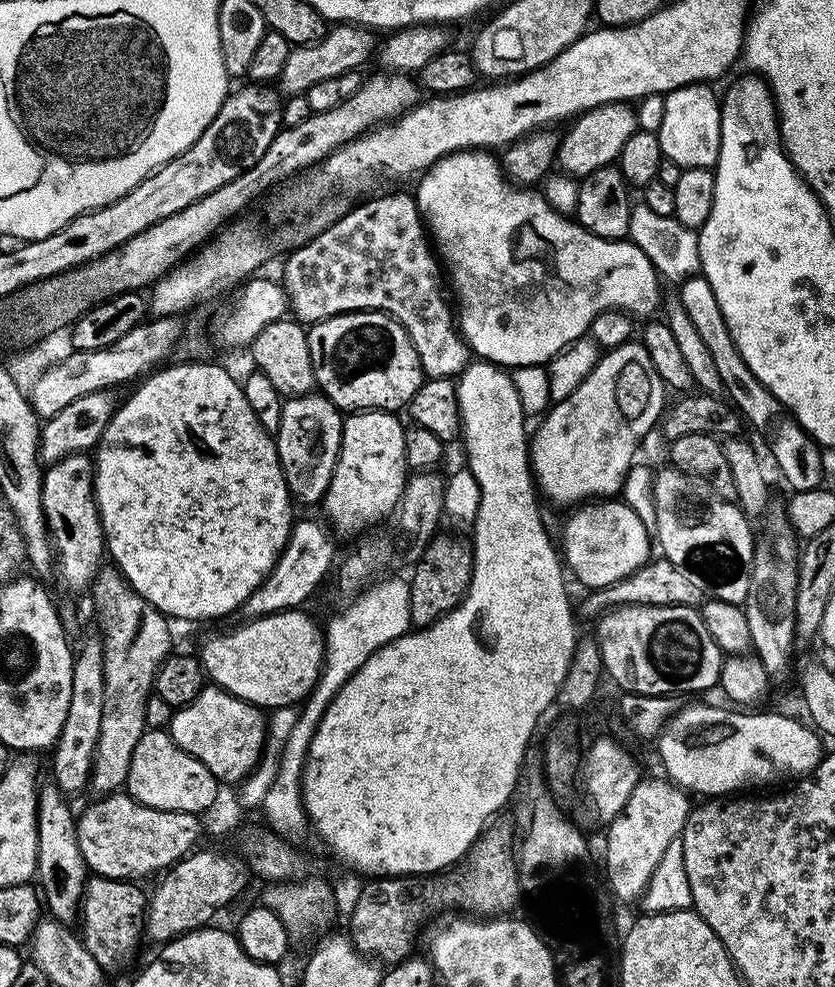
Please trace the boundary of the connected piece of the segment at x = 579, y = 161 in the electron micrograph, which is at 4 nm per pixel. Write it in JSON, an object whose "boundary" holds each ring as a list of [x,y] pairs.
{"boundary":[[[628,102],[603,104],[589,112],[580,113],[567,128],[568,133],[564,132],[559,137],[555,167],[569,178],[583,178],[594,174],[594,170],[617,163],[623,146],[638,131],[637,109]]]}

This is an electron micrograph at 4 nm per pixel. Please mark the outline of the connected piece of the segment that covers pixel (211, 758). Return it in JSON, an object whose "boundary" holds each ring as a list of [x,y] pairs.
{"boundary":[[[206,686],[185,708],[175,709],[171,713],[172,721],[166,725],[166,731],[186,754],[198,758],[202,766],[210,770],[210,774],[216,777],[217,781],[235,785],[247,778],[256,768],[260,761],[261,752],[264,750],[266,716],[256,705],[238,698],[234,694],[224,691],[215,686]]]}

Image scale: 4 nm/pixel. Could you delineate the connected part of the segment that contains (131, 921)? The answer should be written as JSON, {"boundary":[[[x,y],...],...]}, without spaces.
{"boundary":[[[93,875],[84,886],[84,899],[78,913],[84,923],[82,939],[86,950],[97,959],[104,970],[120,964],[140,944],[146,932],[146,892],[132,880],[111,880]]]}

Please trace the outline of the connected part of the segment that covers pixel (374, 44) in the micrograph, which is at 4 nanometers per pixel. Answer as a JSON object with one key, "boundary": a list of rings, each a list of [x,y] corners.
{"boundary":[[[337,23],[329,27],[328,33],[313,44],[295,45],[286,58],[286,66],[278,81],[278,88],[285,97],[302,96],[314,86],[314,82],[322,82],[325,78],[336,78],[343,72],[354,72],[363,69],[363,64],[373,57],[378,48],[377,33],[355,24]]]}

